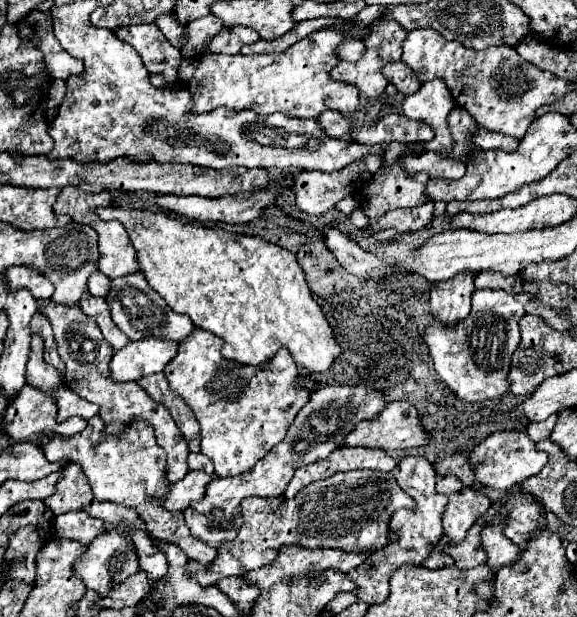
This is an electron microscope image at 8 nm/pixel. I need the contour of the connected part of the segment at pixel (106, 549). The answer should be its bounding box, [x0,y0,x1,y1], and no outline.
[74,528,140,596]

